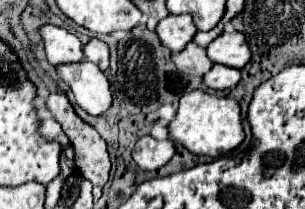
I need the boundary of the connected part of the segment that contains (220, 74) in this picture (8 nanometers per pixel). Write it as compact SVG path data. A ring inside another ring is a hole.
M214 64L212 72L204 76L204 84L212 90L232 90L242 80L242 72L222 64Z

